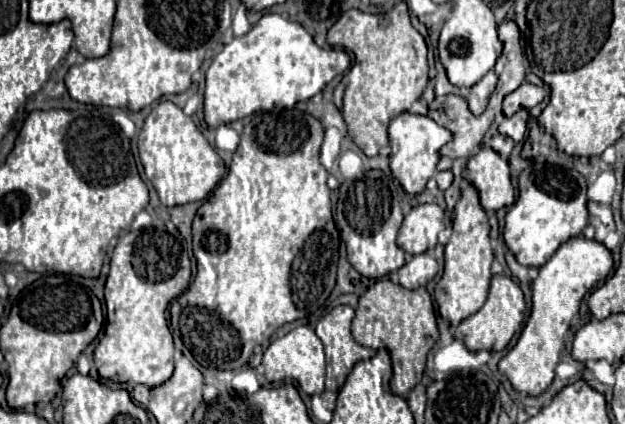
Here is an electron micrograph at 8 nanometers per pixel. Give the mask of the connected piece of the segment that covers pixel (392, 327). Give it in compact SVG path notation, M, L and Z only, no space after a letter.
M381 279L373 287L369 287L365 295L361 295L359 307L351 325L351 333L355 341L363 347L389 351L393 361L391 391L393 395L405 397L421 381L427 353L439 339L437 315L433 309L431 295L427 293L425 287L409 291L389 279Z

